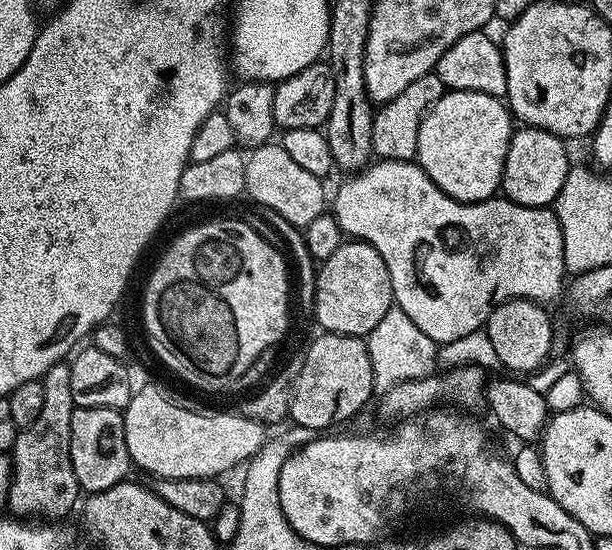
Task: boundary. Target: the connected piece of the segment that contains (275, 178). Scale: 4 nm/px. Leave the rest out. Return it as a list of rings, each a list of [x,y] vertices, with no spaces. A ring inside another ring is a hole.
[[[268,142],[254,147],[248,154],[249,161],[245,164],[245,188],[249,196],[257,204],[270,208],[277,216],[282,216],[297,230],[304,230],[315,218],[323,215],[327,208],[327,192],[322,177],[311,174],[287,154],[287,150],[277,142]]]

